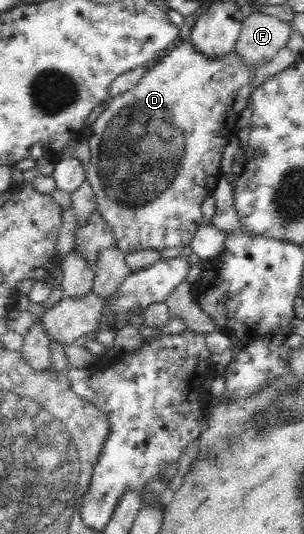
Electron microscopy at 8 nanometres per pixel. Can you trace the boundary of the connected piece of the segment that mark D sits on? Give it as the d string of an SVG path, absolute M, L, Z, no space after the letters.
M190 41L178 42L173 48L162 55L141 80L127 92L117 97L112 97L106 104L105 110L98 116L92 126L92 138L88 140L90 146L90 162L86 166L86 178L91 183L92 189L97 197L97 208L99 214L105 219L114 234L116 248L123 251L127 256L133 252L147 251L149 249L162 251L165 248L182 248L185 244L190 244L197 234L197 230L203 225L203 202L207 196L213 196L218 180L223 174L221 172L221 160L223 160L223 150L230 144L230 138L235 134L236 123L242 112L248 106L249 96L251 96L251 78L254 72L251 67L241 63L237 53L225 55L221 60L205 58L205 55L193 50Z

